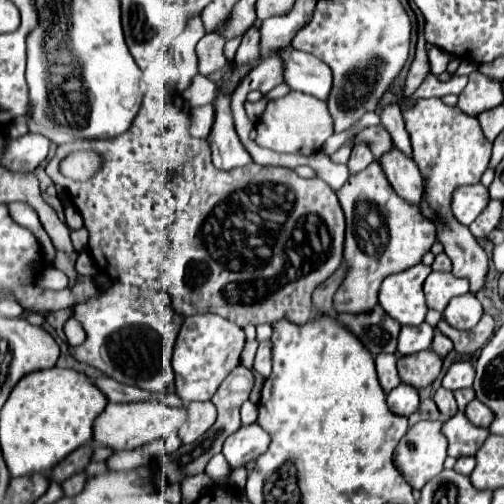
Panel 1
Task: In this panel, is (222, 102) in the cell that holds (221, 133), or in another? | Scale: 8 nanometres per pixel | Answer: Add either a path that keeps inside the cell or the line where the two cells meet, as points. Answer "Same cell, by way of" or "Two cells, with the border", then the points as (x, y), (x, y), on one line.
Same cell, by way of (221, 118)

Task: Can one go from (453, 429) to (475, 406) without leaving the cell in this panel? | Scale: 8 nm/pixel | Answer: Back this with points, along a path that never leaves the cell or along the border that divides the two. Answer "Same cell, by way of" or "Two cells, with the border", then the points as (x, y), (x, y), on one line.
Two cells, with the border (465, 412), (467, 419), (469, 419), (469, 421), (471, 421), (473, 425), (489, 428)

